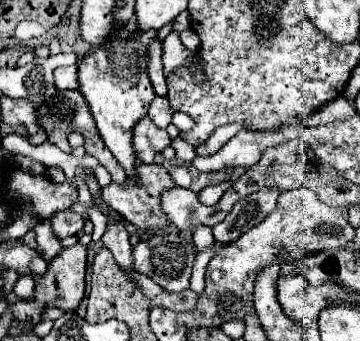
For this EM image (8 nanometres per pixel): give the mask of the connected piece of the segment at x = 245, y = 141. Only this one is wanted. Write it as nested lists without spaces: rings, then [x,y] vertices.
[[[238,131],[222,149],[208,157],[196,157],[192,165],[198,171],[222,171],[232,167],[252,167],[258,163],[260,151],[284,143],[284,131]]]

